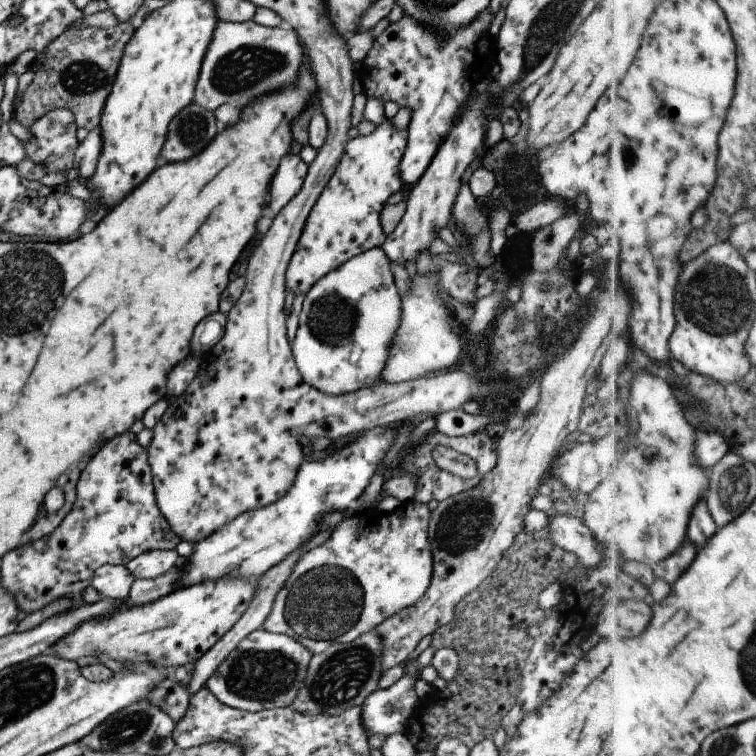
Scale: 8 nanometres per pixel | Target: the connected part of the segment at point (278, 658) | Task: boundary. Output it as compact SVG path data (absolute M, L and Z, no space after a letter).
M263 627L251 632L226 656L206 688L224 704L235 709L257 713L261 710L290 706L302 690L308 666L314 654L300 642L282 633L271 633Z

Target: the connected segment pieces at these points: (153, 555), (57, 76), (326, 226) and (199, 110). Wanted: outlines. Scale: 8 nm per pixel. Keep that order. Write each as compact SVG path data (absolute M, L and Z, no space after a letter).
M152 550L133 558L126 568L135 579L155 579L180 566L180 561L175 550Z
M130 22L118 23L114 28L78 28L68 27L57 39L54 39L41 53L44 60L35 60L30 66L30 71L36 72L32 82L23 93L20 103L14 106L11 118L18 120L26 128L30 128L38 118L54 109L67 109L74 115L77 128L94 130L100 125L100 116L105 106L106 99L110 94L116 71L120 66L120 57L124 54L126 44L132 38L134 28Z
M387 118L380 126L376 126L376 130L372 134L358 135L356 138L349 139L347 150L344 150L334 174L314 203L310 214L307 215L296 250L294 250L286 270L287 292L294 296L307 293L318 280L353 256L384 244L386 235L380 222L381 212L392 194L406 191L404 182L400 178L400 163L403 152L406 150L406 142L408 142L408 131L394 128L392 122Z
M192 102L170 120L160 156L166 162L182 162L196 156L216 136L214 111Z

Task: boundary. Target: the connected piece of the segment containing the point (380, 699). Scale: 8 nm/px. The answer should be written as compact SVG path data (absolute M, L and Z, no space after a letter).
M416 658L407 660L408 672L387 689L376 689L362 706L362 726L372 734L393 735L403 733L418 704L415 684L421 671L416 668Z

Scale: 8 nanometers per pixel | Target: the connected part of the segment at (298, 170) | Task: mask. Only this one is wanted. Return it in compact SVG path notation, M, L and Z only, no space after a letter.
M290 152L280 160L268 197L268 208L274 216L300 192L307 174L308 165L302 161L300 155Z

